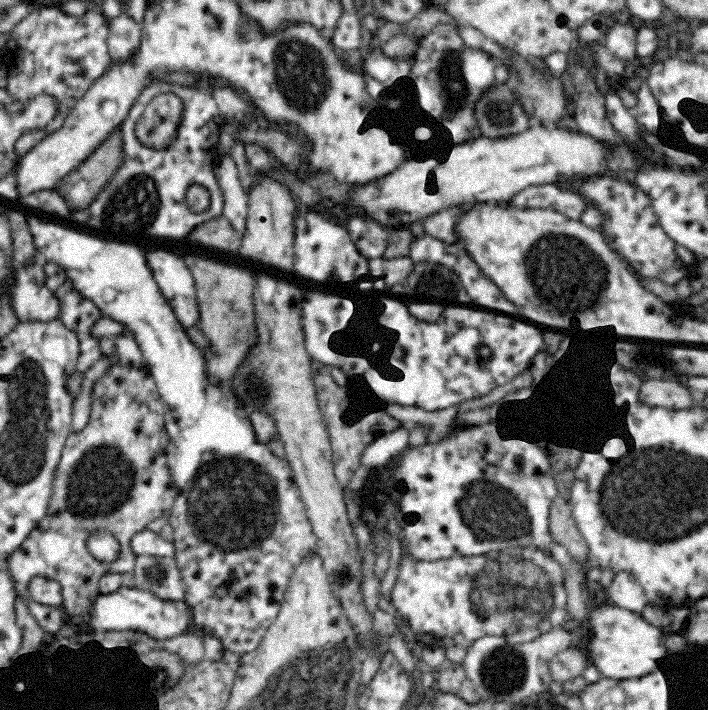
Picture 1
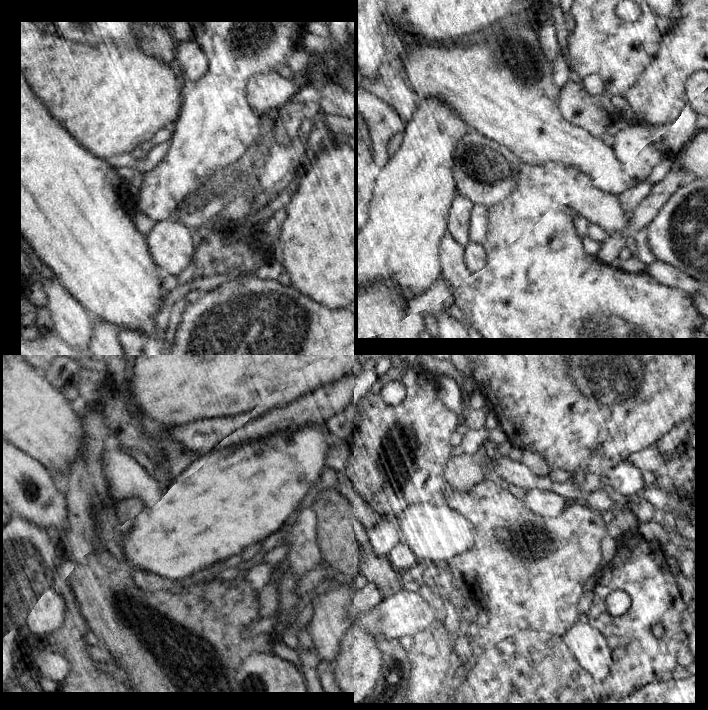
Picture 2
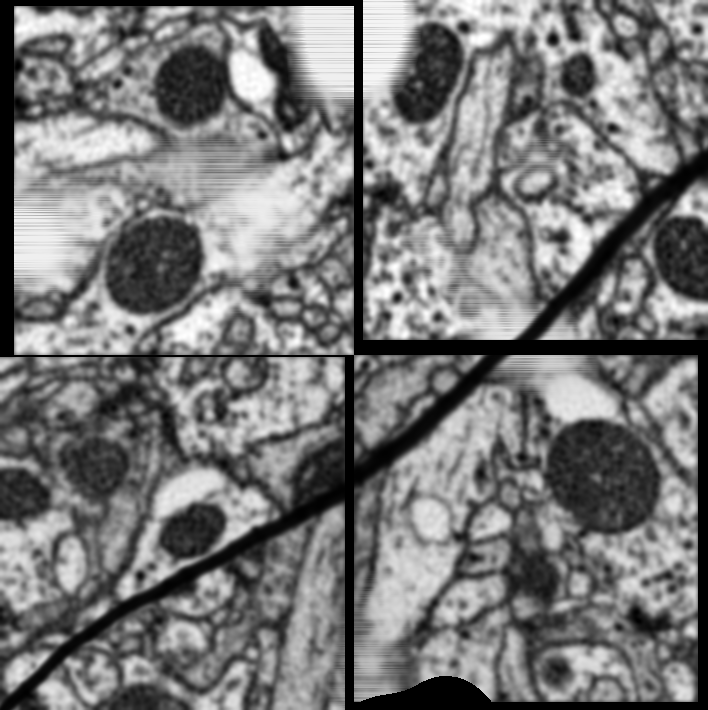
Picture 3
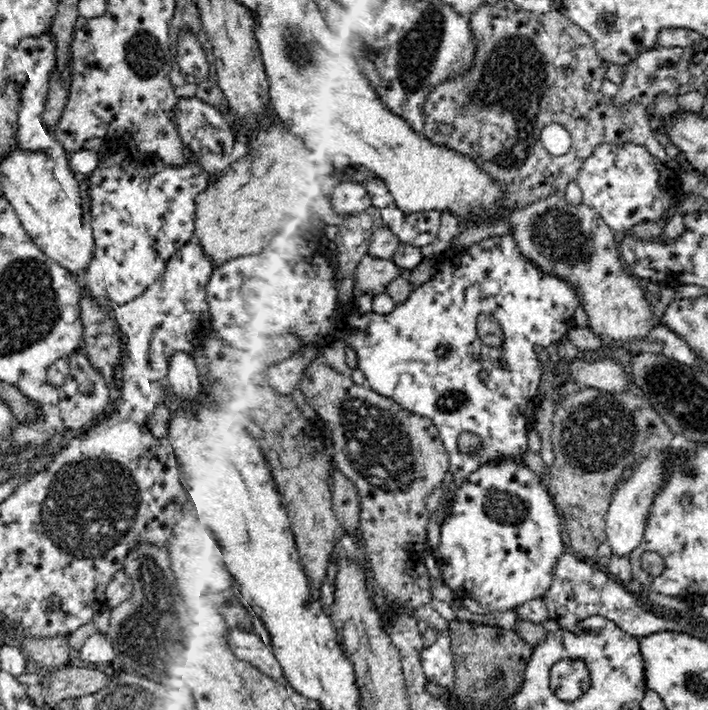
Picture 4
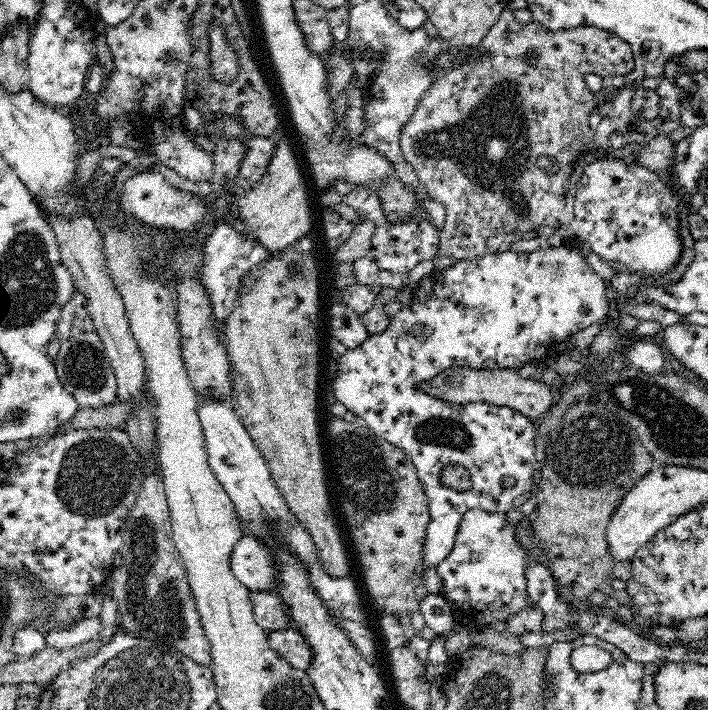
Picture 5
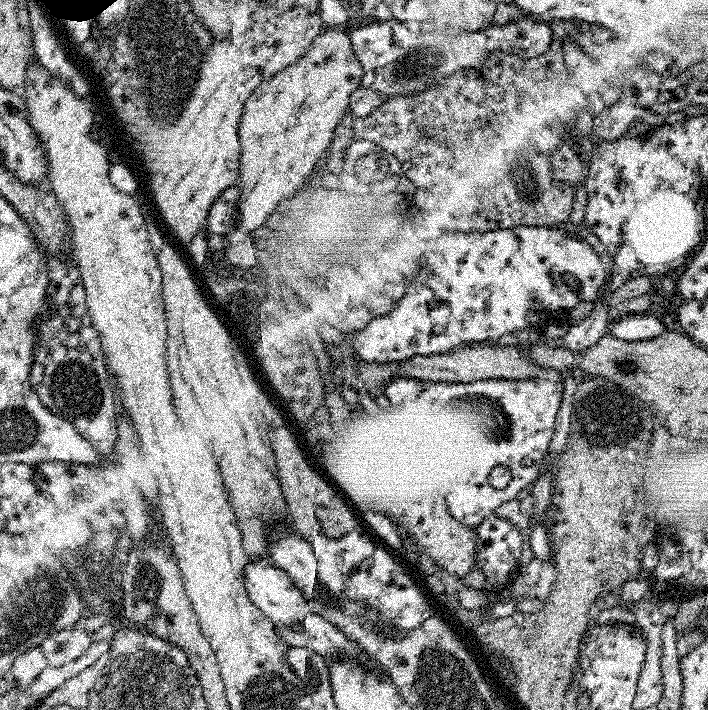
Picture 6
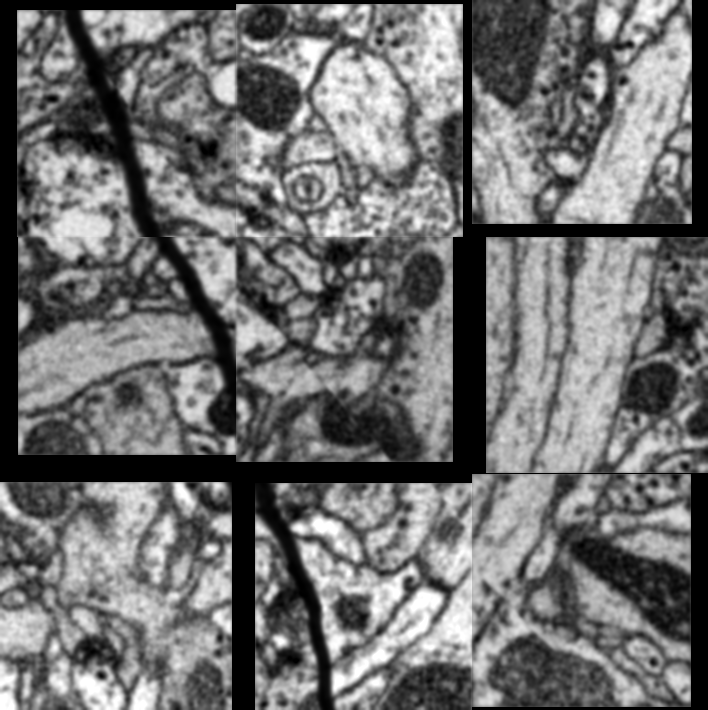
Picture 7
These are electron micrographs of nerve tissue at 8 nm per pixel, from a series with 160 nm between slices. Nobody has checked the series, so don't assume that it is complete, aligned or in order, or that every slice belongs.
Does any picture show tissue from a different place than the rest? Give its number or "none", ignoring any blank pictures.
2

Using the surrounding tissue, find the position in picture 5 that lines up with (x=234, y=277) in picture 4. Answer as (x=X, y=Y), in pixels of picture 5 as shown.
(x=262, y=279)

